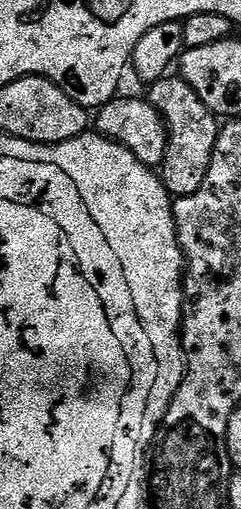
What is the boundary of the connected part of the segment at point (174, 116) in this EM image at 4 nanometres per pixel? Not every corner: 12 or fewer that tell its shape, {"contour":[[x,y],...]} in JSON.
{"contour":[[179,76],[147,90],[168,125],[158,173],[173,199],[202,188],[221,119]]}

